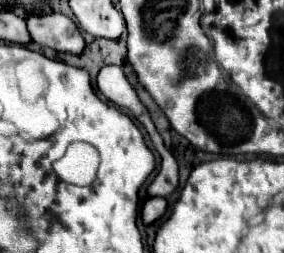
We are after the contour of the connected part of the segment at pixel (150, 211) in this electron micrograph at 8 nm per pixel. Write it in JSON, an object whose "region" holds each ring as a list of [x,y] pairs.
{"region":[[[147,198],[143,208],[141,208],[141,218],[143,224],[153,224],[155,220],[159,220],[167,210],[167,200],[165,198]]]}

